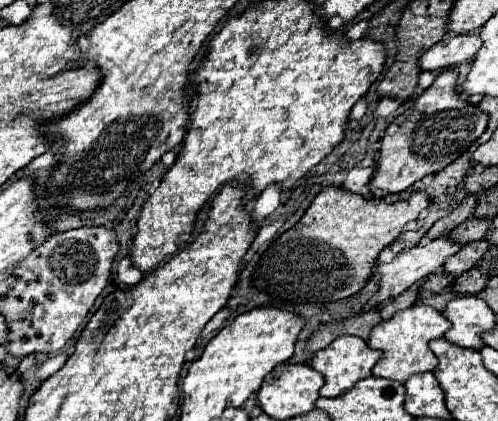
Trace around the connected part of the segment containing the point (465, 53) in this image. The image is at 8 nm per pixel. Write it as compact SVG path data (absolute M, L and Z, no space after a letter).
M461 33L461 35L449 35L443 41L435 43L421 59L423 71L437 71L445 67L455 67L459 63L465 63L475 57L475 53L481 49L481 37L477 33Z

